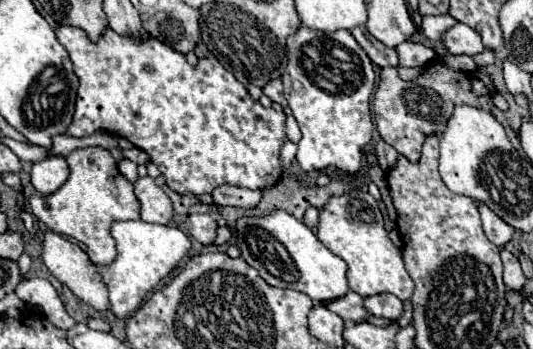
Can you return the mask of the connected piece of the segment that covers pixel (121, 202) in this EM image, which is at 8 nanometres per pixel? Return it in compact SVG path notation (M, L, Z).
M75 149L65 157L65 161L71 169L69 179L61 189L51 195L33 195L29 199L31 213L41 219L51 231L81 241L87 247L87 255L95 265L99 265L99 261L107 261L109 265L117 255L115 241L109 235L113 221L139 219L139 201L133 193L133 185L119 173L117 161L107 149Z

